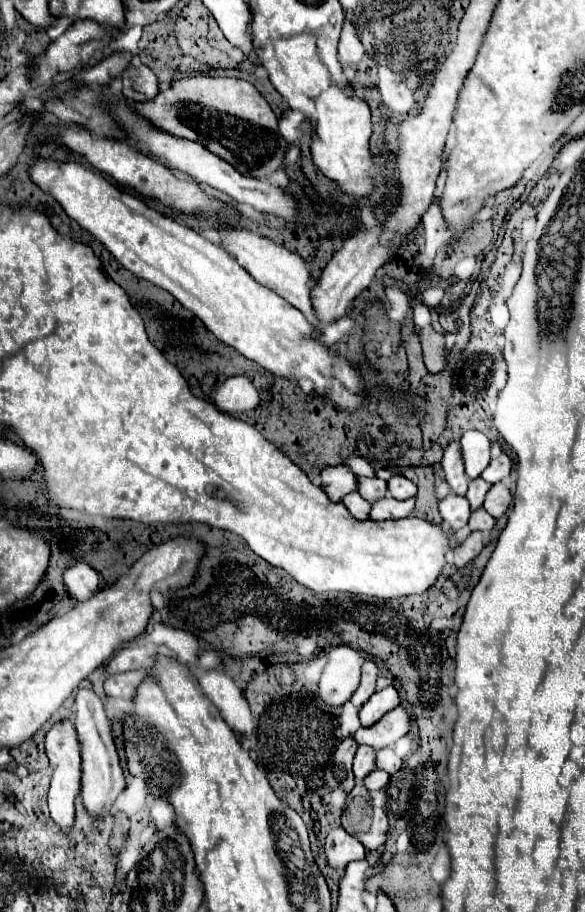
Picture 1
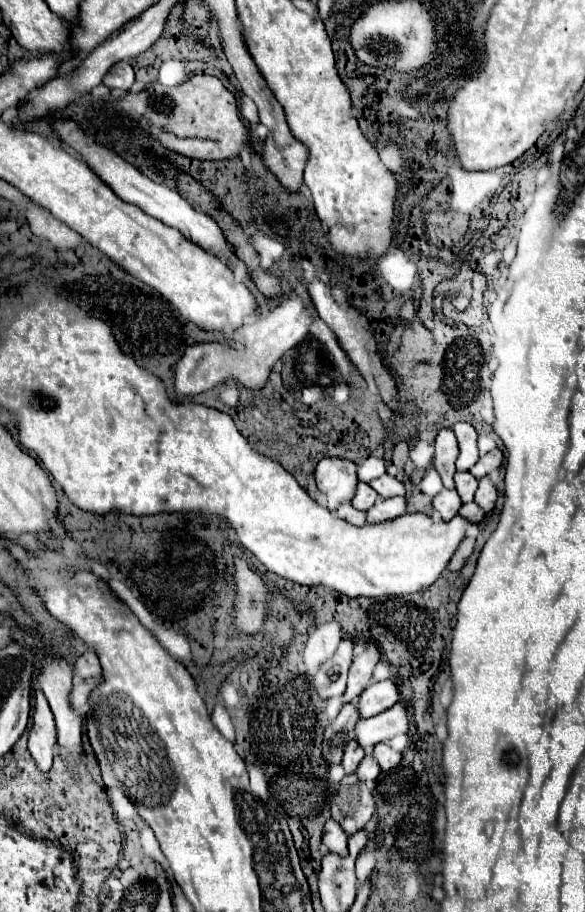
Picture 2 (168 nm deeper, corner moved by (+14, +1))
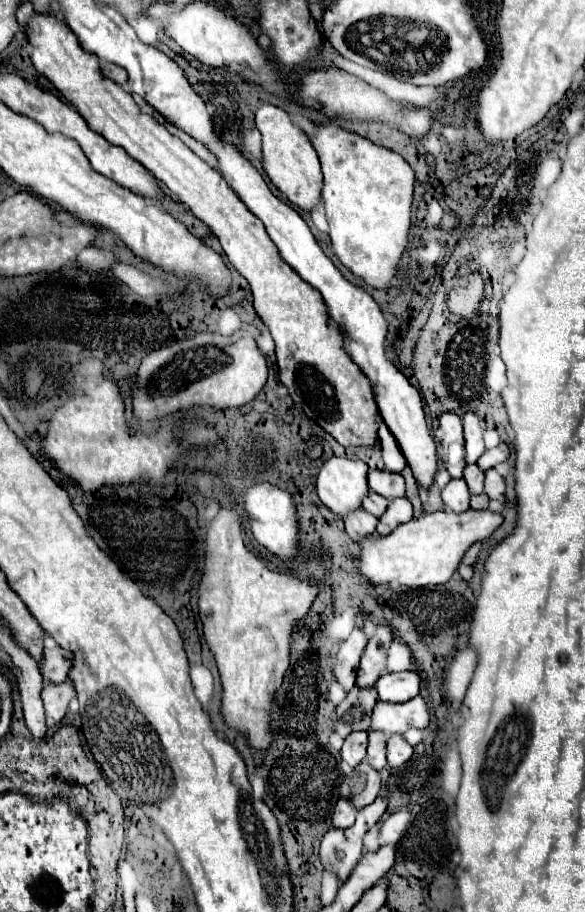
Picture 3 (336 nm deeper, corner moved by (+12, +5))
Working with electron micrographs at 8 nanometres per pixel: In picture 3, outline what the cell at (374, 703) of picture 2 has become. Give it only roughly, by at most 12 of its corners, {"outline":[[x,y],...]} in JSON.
{"outline":[[416,671],[376,681],[380,701],[404,703],[420,693]]}

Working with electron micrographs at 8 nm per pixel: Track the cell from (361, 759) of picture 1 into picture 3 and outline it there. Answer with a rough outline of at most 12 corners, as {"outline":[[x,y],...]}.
{"outline":[[366,731],[350,733],[342,759],[356,767],[366,757]]}

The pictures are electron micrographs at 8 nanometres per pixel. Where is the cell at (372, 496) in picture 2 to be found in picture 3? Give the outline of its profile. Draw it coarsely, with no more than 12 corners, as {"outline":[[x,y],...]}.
{"outline":[[374,491],[362,503],[362,509],[380,517],[388,507],[388,499]]}

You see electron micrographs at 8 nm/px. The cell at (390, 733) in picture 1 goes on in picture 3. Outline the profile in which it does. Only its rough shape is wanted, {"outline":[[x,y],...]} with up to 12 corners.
{"outline":[[422,695],[378,701],[370,729],[386,735],[430,725]]}

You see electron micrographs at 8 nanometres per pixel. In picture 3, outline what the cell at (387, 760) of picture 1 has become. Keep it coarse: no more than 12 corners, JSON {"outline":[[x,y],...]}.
{"outline":[[402,735],[388,737],[388,763],[400,767],[412,757]]}

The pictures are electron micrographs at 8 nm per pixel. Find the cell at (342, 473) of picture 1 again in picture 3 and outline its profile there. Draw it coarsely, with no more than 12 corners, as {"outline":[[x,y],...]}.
{"outline":[[328,459],[316,479],[320,501],[340,517],[370,493],[368,465]]}

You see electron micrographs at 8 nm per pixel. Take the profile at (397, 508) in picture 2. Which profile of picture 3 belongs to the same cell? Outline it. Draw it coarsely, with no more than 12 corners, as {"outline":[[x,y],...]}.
{"outline":[[406,497],[390,501],[380,517],[378,533],[388,535],[412,519],[412,505]]}

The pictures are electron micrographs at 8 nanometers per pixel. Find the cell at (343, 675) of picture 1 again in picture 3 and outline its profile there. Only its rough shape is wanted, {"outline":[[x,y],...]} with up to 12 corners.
{"outline":[[360,627],[342,643],[334,677],[350,691],[368,637]]}

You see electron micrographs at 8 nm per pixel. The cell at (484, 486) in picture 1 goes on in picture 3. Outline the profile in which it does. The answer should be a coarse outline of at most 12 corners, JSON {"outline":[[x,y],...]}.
{"outline":[[476,463],[466,465],[466,479],[472,495],[484,491],[484,471]]}

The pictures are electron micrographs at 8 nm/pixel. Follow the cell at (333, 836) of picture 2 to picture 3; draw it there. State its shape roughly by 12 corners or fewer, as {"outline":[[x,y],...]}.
{"outline":[[338,799],[332,815],[334,827],[346,829],[356,819],[356,807]]}

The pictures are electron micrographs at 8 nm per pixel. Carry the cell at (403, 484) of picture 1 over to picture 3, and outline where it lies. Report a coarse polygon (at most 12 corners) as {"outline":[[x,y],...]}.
{"outline":[[374,469],[368,473],[372,491],[388,501],[404,497],[400,473]]}

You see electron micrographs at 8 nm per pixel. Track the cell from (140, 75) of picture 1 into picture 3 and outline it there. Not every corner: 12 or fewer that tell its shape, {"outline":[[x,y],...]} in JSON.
{"outline":[[100,61],[100,71],[110,81],[124,85],[126,71],[118,65]]}

